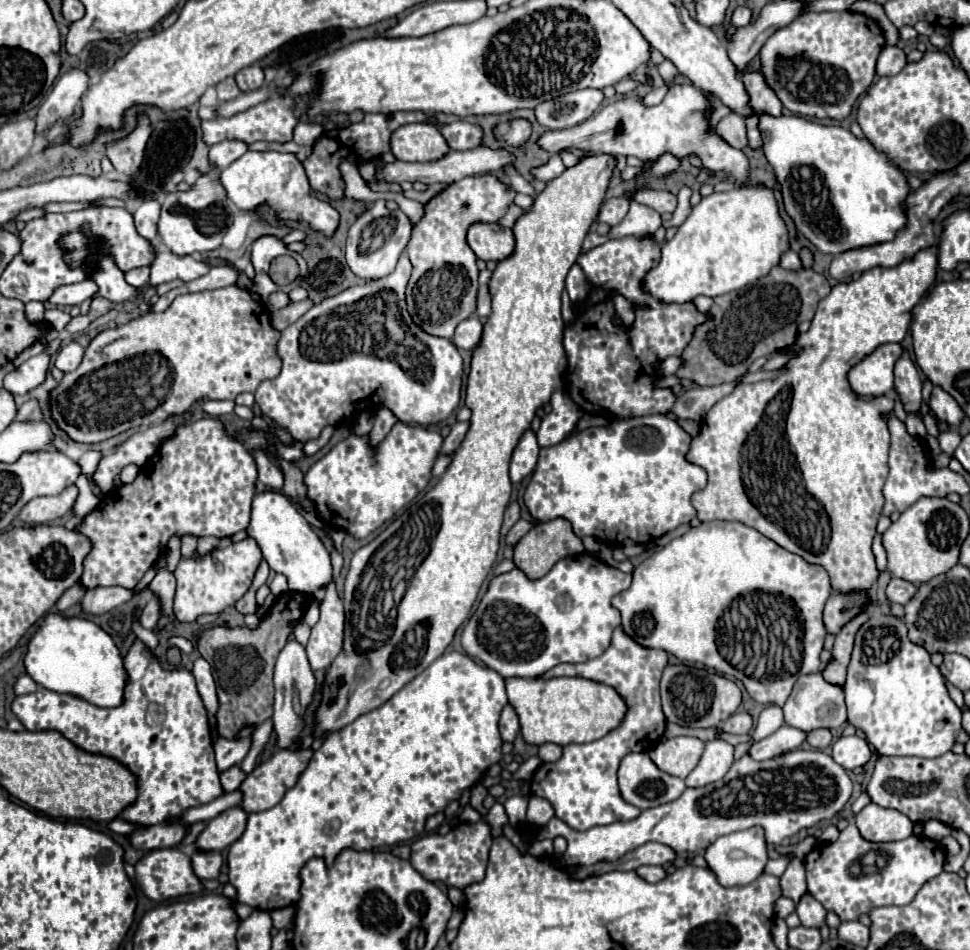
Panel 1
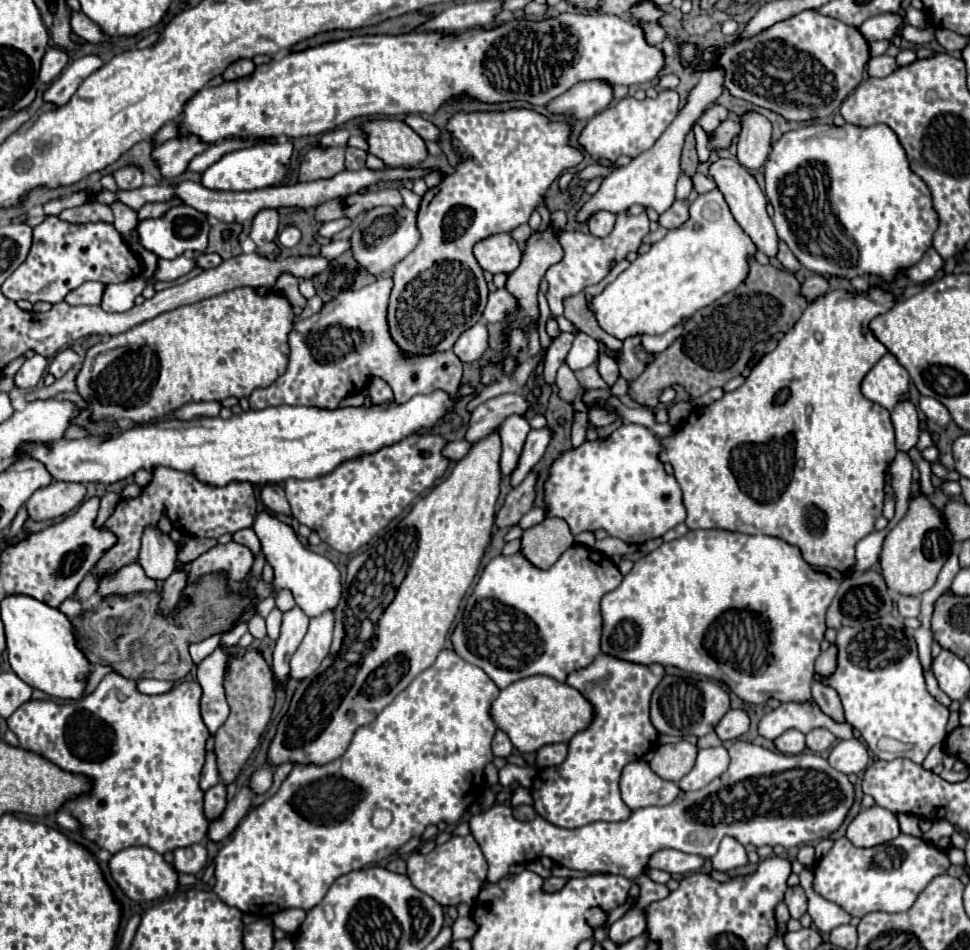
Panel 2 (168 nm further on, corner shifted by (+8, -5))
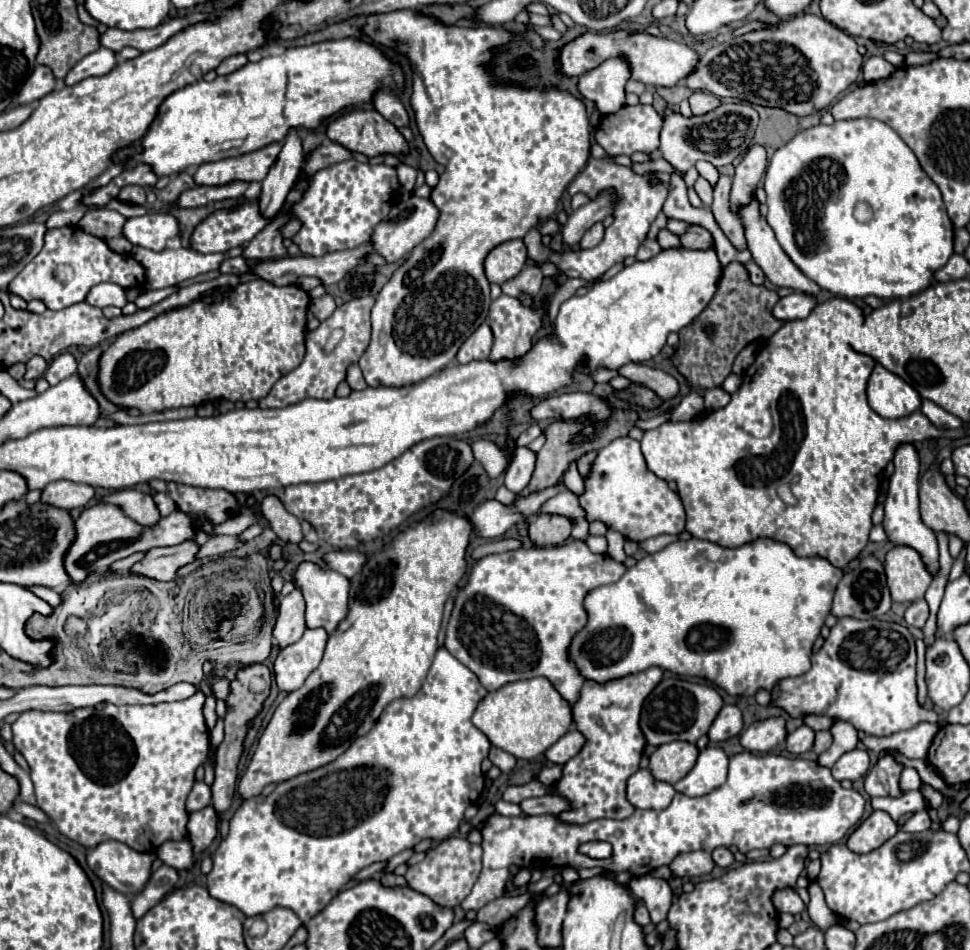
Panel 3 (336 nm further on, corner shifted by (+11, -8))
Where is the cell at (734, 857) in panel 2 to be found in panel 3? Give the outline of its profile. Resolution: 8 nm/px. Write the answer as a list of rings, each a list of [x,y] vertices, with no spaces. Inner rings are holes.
[[[717,849],[717,851],[713,851],[713,861],[719,865],[719,867],[729,867],[735,859],[733,859],[733,855],[731,855],[731,851],[729,849]]]

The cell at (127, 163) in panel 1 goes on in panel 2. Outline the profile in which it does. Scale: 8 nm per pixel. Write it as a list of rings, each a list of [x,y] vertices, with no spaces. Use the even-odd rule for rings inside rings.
[[[136,164],[122,166],[120,170],[114,172],[114,178],[116,178],[116,184],[120,190],[132,190],[132,188],[142,186],[142,170]]]

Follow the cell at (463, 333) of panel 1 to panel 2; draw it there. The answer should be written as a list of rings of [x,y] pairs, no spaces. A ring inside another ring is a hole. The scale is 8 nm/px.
[[[480,320],[476,322],[476,326],[460,334],[452,350],[462,362],[474,362],[486,352],[486,348],[488,348],[488,332],[486,332],[484,320]]]

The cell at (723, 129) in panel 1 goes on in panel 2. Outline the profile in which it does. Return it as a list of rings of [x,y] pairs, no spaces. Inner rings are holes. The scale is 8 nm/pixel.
[[[712,104],[700,118],[700,126],[706,134],[712,134],[712,130],[716,130],[716,126],[720,126],[720,122],[724,122],[724,118],[728,118],[728,110],[720,104]]]

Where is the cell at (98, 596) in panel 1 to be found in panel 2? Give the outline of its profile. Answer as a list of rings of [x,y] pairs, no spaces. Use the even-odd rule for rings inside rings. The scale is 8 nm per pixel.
[[[128,564],[120,568],[116,574],[102,578],[96,592],[100,594],[100,598],[108,598],[108,596],[128,596],[138,592],[154,592],[154,588],[156,582],[146,578],[140,564]]]

